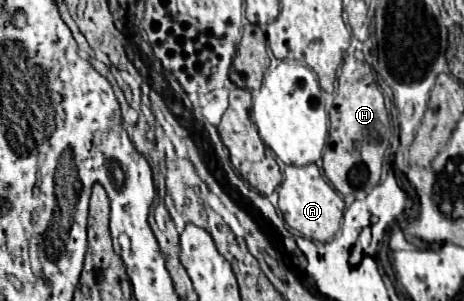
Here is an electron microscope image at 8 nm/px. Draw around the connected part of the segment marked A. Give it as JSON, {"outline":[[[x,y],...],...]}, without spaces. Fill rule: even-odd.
{"outline":[[[288,165],[284,169],[284,181],[278,187],[278,207],[284,215],[284,221],[298,231],[300,235],[314,241],[330,241],[340,229],[344,217],[344,199],[342,195],[322,177],[318,165]]]}

